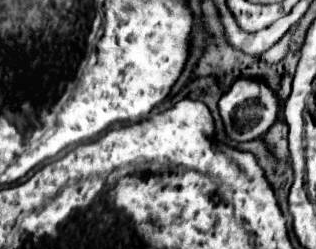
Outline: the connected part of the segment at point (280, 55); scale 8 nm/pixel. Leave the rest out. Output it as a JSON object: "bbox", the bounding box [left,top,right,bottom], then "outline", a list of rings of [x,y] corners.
{"bbox":[261,32,291,62],"outline":[[[287,32],[273,48],[269,48],[269,52],[265,52],[265,56],[261,56],[265,62],[279,62],[279,60],[283,60],[285,58],[285,54],[287,54],[287,48],[289,48],[289,36],[291,36],[291,32]]]}

